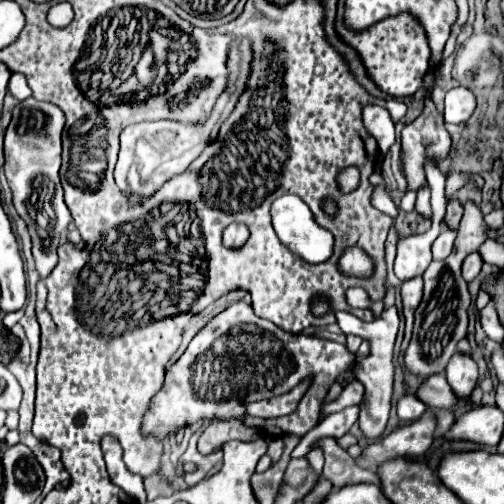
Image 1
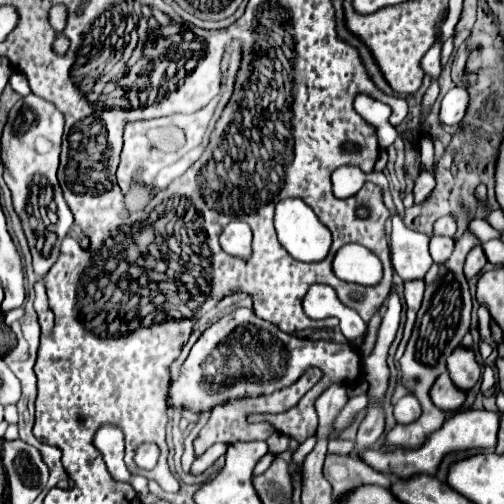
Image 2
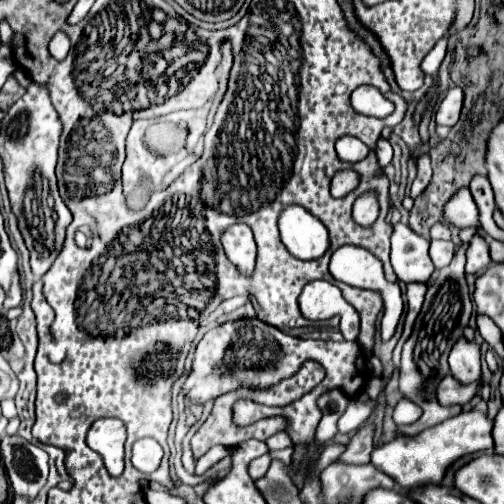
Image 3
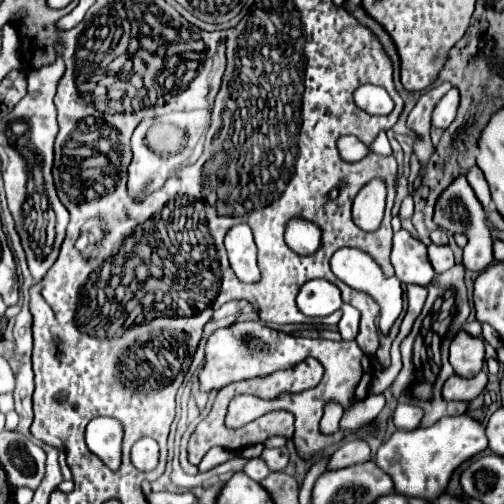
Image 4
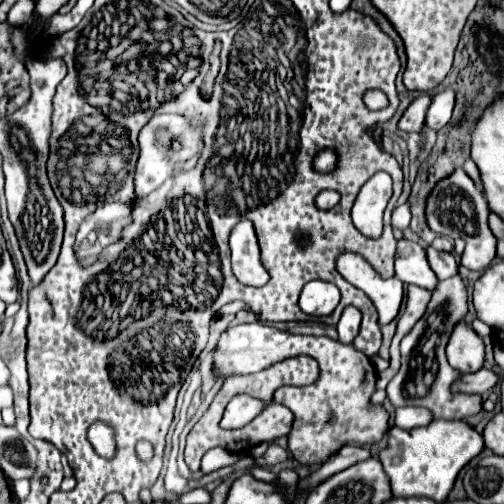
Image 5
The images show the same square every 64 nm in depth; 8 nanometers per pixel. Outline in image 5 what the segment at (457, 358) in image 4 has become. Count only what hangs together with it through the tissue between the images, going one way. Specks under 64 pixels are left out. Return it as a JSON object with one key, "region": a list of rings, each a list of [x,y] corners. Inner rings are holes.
{"region":[[[460,322],[450,336],[446,356],[460,374],[476,372],[484,364],[484,342],[466,322]]]}

